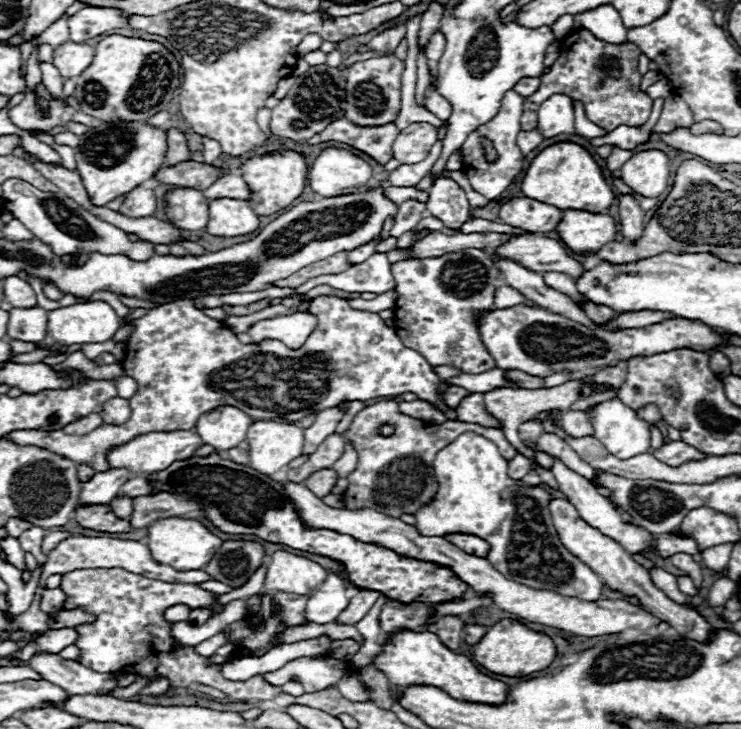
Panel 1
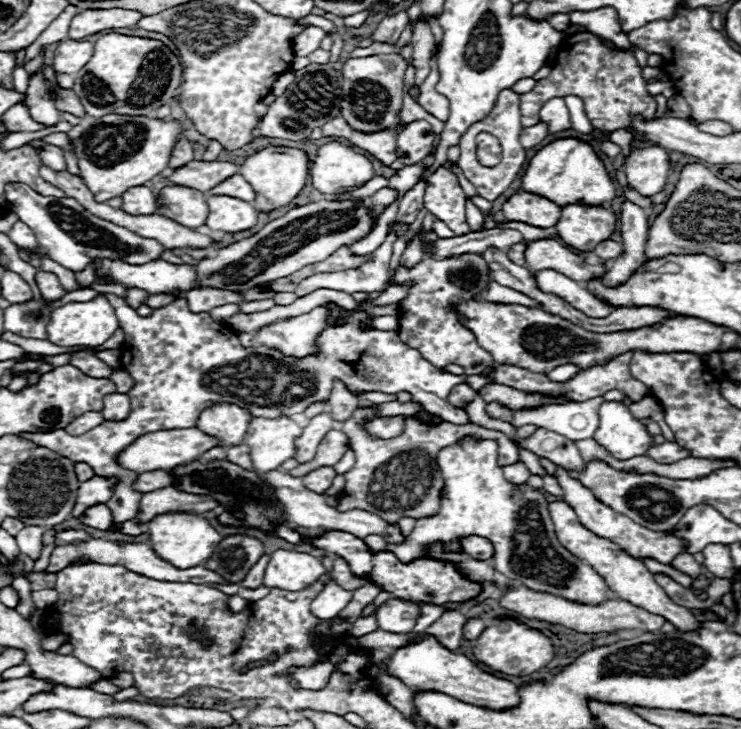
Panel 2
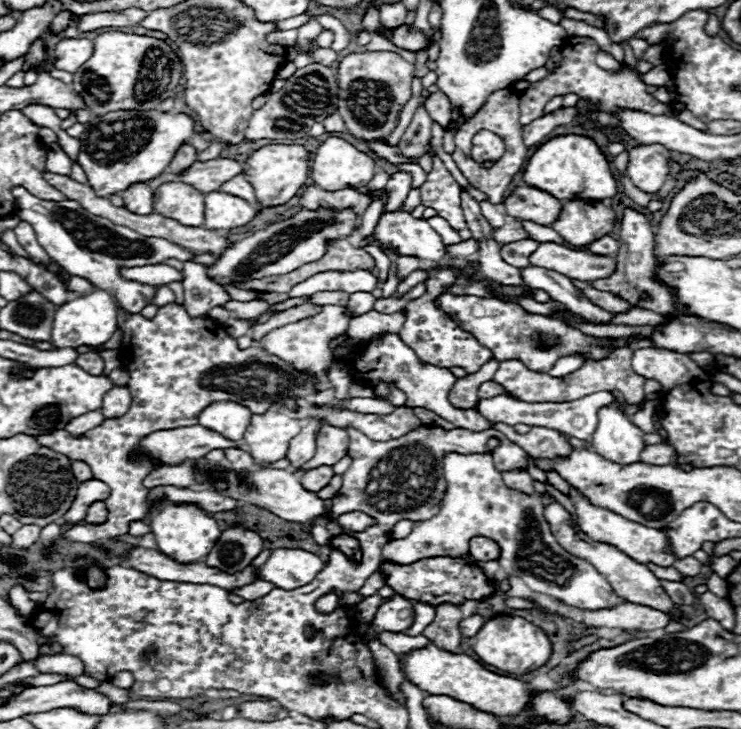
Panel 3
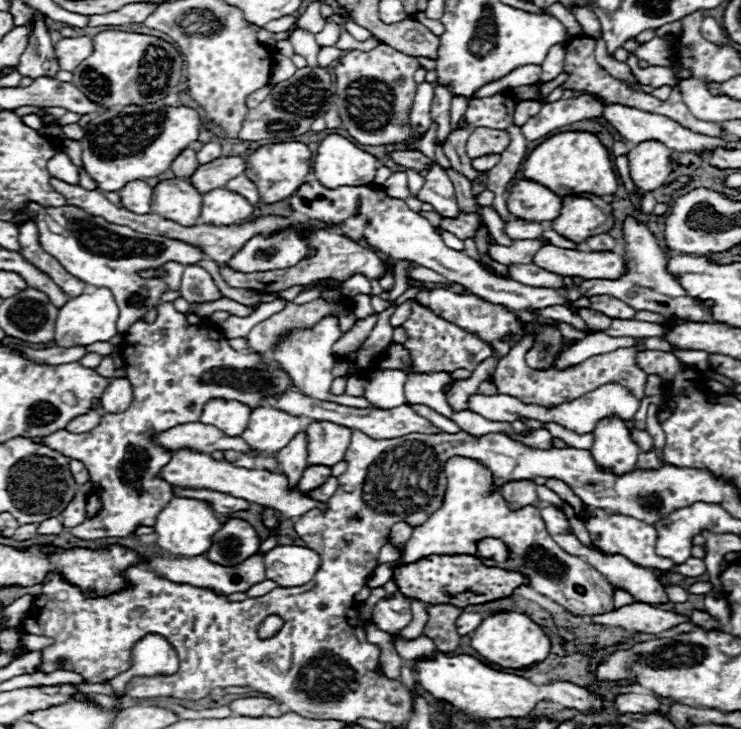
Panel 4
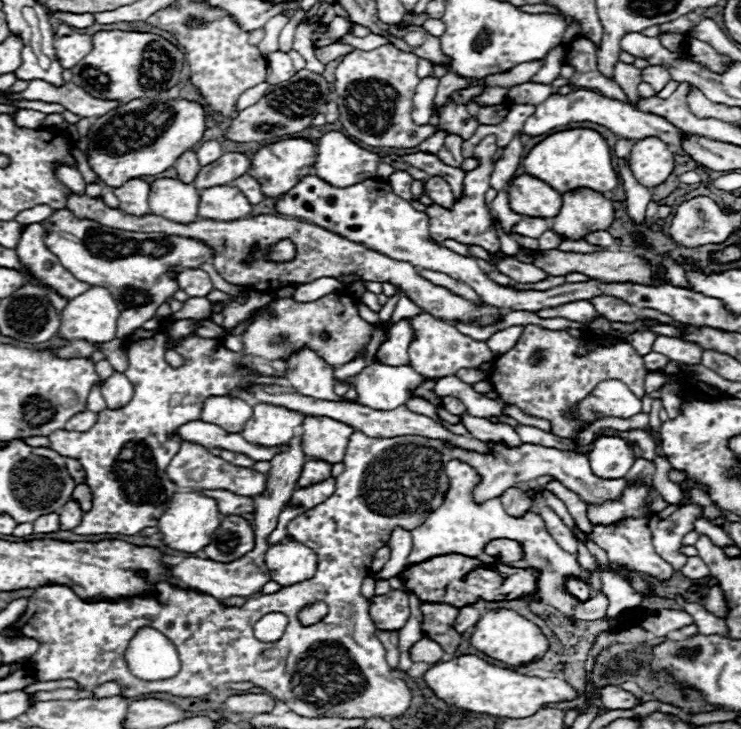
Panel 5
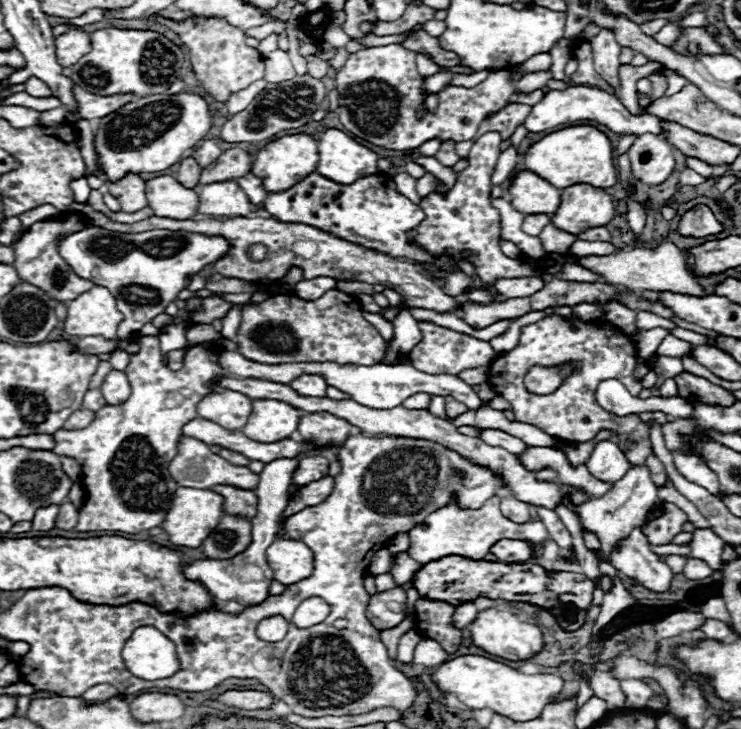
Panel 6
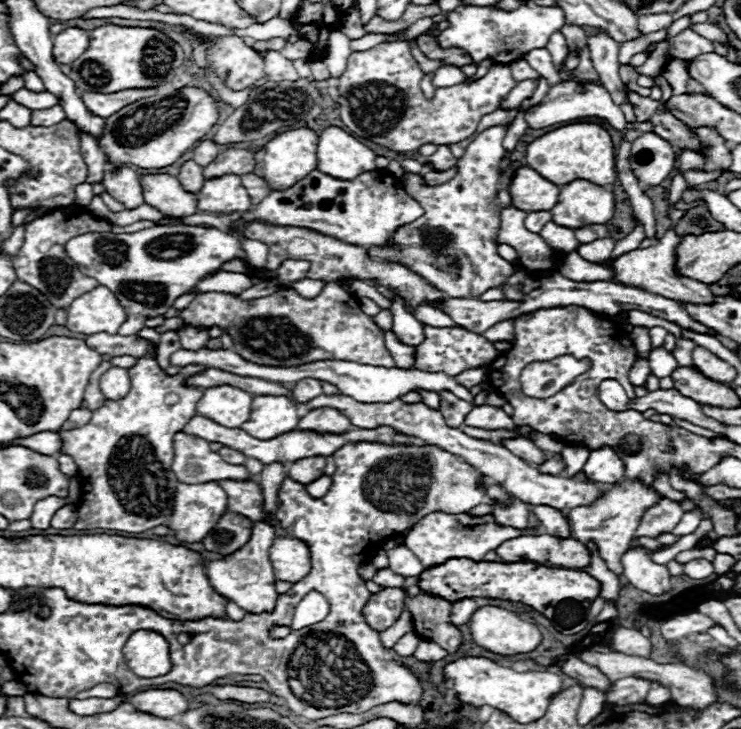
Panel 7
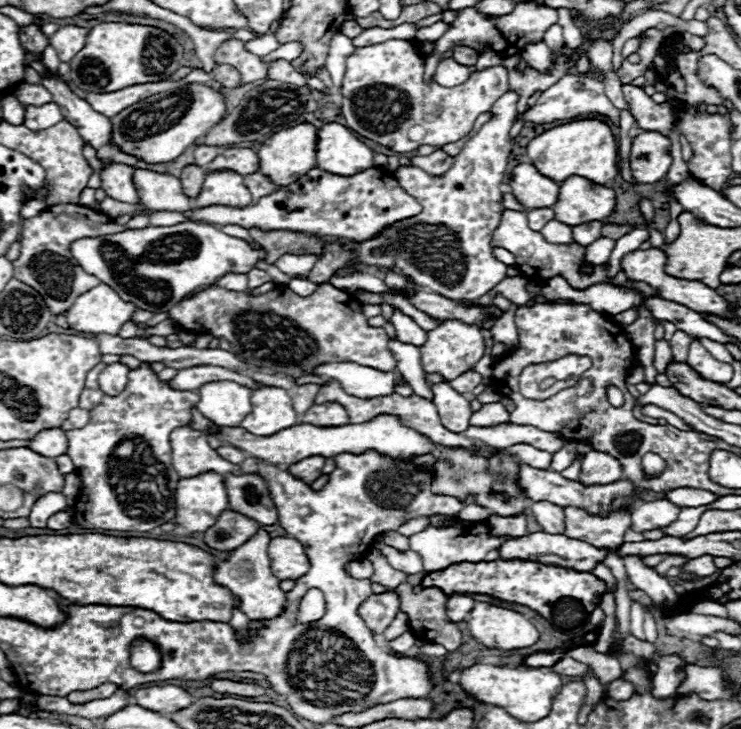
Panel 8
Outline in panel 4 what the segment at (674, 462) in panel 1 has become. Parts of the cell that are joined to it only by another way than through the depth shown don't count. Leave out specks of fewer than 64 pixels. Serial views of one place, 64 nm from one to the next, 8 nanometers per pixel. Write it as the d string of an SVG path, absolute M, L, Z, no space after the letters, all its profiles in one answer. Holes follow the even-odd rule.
M654 450L652 452L648 452L648 454L640 454L638 456L638 460L636 460L636 470L640 470L640 468L644 468L644 470L656 470L656 468L660 468L662 464L658 462L658 458L656 458L656 454L654 454Z

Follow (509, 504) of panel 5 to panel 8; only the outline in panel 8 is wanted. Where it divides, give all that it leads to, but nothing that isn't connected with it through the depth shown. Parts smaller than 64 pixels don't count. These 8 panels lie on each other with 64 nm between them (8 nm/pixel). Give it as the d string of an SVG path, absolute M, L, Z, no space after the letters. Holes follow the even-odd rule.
M520 514L516 518L502 518L502 516L490 516L488 528L492 530L492 536L508 536L508 538L522 538L526 534L526 516Z

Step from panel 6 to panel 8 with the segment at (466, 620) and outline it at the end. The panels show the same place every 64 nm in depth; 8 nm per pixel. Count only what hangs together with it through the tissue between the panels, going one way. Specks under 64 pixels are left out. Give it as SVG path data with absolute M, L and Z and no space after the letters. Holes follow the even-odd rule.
M452 594L452 596L448 596L448 602L446 602L446 606L448 606L448 618L452 622L466 620L466 616L470 614L470 610L472 610L474 604L476 602L470 596L466 596L466 594Z

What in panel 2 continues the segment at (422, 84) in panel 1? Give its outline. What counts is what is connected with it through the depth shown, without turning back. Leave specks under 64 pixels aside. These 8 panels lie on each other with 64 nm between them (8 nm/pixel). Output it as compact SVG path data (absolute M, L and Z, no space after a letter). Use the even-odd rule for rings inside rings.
M424 14L418 18L412 34L412 48L414 48L414 68L416 68L416 86L424 82L430 74L430 54L434 50L434 34L430 32L430 24L426 22Z

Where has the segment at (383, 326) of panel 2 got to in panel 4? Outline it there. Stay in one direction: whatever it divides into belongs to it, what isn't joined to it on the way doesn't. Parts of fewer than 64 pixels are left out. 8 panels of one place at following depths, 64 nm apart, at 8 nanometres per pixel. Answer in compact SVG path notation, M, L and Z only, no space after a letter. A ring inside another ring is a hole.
M406 300L404 304L400 304L398 308L396 308L396 312L392 314L392 318L390 318L390 324L396 328L396 326L402 326L404 324L404 320L408 318L408 314L412 314L412 300ZM370 316L370 318L366 318L366 320L360 320L356 326L354 326L354 330L352 332L348 332L346 336L342 336L340 338L340 342L336 342L336 346L334 346L334 350L336 352L354 352L366 338L368 338L368 334L370 334L370 330L372 330L372 326L376 324L376 316Z

